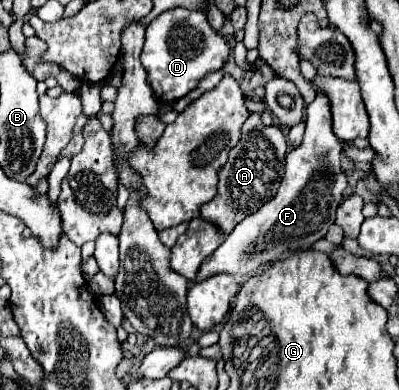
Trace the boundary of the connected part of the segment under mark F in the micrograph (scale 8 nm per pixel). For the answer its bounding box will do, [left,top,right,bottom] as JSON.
[193,94,347,282]

